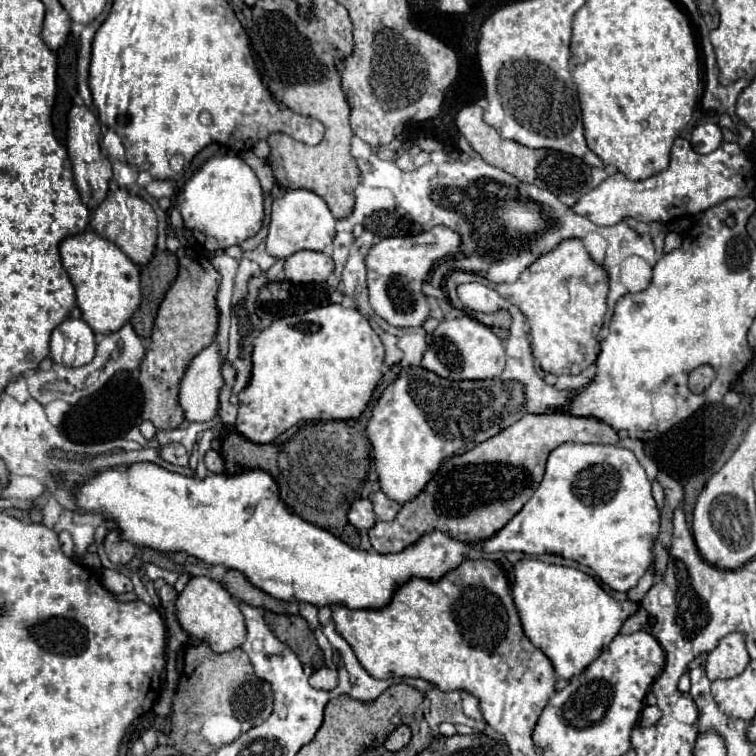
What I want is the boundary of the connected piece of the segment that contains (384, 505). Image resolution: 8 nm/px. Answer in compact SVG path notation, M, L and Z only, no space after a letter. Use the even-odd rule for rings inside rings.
M375 492L371 496L371 502L373 502L373 508L375 508L375 514L379 520L393 520L399 512L399 504L391 498L387 498L383 492Z

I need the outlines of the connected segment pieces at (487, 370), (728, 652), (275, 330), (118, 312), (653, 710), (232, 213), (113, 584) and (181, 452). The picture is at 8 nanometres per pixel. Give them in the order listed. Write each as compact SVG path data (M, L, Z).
M471 316L445 318L431 334L427 334L427 350L421 366L449 380L487 380L501 376L505 368L505 348L489 326Z
M733 632L721 638L715 650L709 652L705 674L711 682L717 678L733 678L739 676L747 664L749 664L749 654L745 648L743 634Z
M329 304L301 316L285 316L275 320L255 338L251 362L253 370L249 384L237 396L239 414L235 426L247 440L257 444L269 444L301 420L327 422L359 418L371 400L375 384L383 376L383 344L369 326L367 318L361 316L357 308Z
M87 228L81 234L67 236L59 244L63 266L75 286L77 306L83 314L83 320L101 334L119 330L137 310L141 302L139 286L139 266L133 264L115 242L101 238L97 232Z
M645 706L641 712L641 718L639 718L639 724L641 726L653 726L659 722L659 718L661 718L661 710L657 706Z
M224 154L209 158L179 190L175 206L183 216L185 228L189 228L197 238L197 242L203 244L209 252L223 250L233 244L241 244L249 236L255 236L263 224L263 190L259 186L255 172L238 155Z
M101 570L101 582L105 584L105 588L109 588L115 594L133 592L133 582L129 580L129 576L115 570Z
M177 442L159 446L159 456L169 464L177 464L177 466L187 466L189 464L189 456L187 456L183 444L177 444Z

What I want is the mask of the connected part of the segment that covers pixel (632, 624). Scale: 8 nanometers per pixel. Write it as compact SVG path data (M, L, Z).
M639 606L637 612L633 616L629 616L621 628L621 634L633 634L633 632L639 632L643 630L647 624L647 614L645 614L645 608Z

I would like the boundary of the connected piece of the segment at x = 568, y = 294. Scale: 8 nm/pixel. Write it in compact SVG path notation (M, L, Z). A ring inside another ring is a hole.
M567 238L561 244L557 244L557 248L543 254L529 268L525 268L525 272L513 284L491 284L485 278L479 278L479 276L469 274L469 272L451 272L445 280L445 290L447 290L449 300L455 308L459 308L459 310L465 308L457 298L457 286L465 284L465 282L475 282L475 280L481 282L481 284L489 284L501 296L513 300L513 304L525 314L525 318L529 322L529 328L531 328L531 348L533 348L531 366L533 368L535 368L533 361L533 356L535 356L535 360L539 362L539 366L545 372L551 372L555 376L559 376L559 374L577 376L597 360L599 332L601 332L603 318L605 318L605 312L607 312L605 300L607 300L607 294L609 294L609 274L607 274L605 266L597 266L597 262L593 262L593 258L589 258L589 252L585 250L585 246L579 238Z

